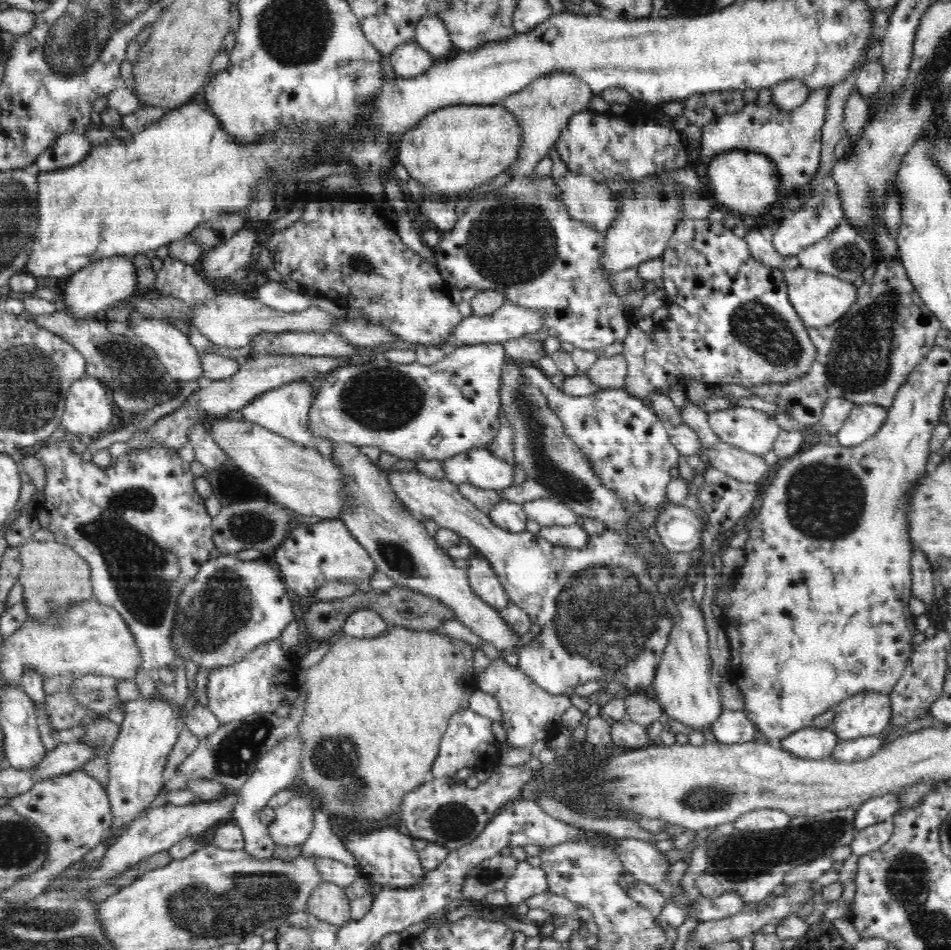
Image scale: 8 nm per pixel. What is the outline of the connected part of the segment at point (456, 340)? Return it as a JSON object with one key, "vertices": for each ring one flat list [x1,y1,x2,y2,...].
{"vertices":[[512,301,506,302,488,316,470,315,464,317,458,326,454,328,454,332,448,336,444,349,448,351,457,349,467,344,480,344,480,343,495,343,498,342,502,345,510,339,515,339,520,335,533,334,542,327,543,320,542,313,534,312,534,309,522,308,520,305,515,305]]}

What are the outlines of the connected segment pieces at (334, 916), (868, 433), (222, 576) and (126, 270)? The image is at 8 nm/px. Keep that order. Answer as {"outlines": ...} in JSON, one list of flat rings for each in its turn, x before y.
{"outlines":[[[323,882,311,894,307,909,316,918,331,925,344,926,352,921,350,917,351,901,342,898,342,887]],[[855,404,833,442,845,447,861,445,881,428,887,414,888,411,880,405]],[[219,555,208,559,198,570,195,578,184,586,178,602,178,611,175,615,174,646,180,656,190,656,190,660,198,668,205,668,210,674,214,668,232,666,242,662,258,646,272,642,282,636,284,628,295,620,293,615,292,598,286,592,286,583,282,580,282,573,278,568,268,563,268,560,243,561,234,555]],[[114,256,80,269,68,278,64,294,59,297,65,306,63,310,76,320,82,320,86,316,96,317,96,312,100,310,112,308,114,302,120,302,136,292,136,268,134,258]]]}

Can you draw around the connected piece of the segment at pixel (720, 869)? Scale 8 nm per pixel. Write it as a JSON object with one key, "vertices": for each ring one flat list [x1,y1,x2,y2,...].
{"vertices":[[846,808,836,812,820,813,816,817,791,817,787,827,766,832,739,832,734,829,728,836,720,836,709,846,707,850,706,873,722,881,721,886,729,893,740,893,745,903,753,903,765,899,772,890,783,884,785,875,792,868,805,862,830,855,835,846,850,845,857,831,853,830,853,818,856,809]]}

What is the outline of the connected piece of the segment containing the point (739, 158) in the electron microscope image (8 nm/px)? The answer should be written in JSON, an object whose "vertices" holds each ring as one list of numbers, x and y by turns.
{"vertices":[[738,151,704,158,708,163,705,175,711,187,710,201,716,207,730,213,740,215,746,212,746,215,750,215,762,212,776,202,778,190,782,186,781,175,778,174,777,165,765,155]]}

